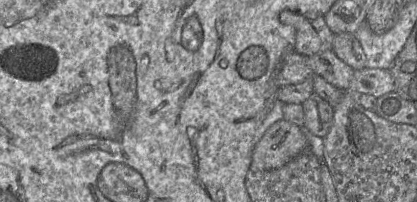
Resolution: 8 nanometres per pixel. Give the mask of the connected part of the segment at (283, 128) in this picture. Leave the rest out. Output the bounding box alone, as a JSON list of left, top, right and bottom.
[250,119,309,171]

